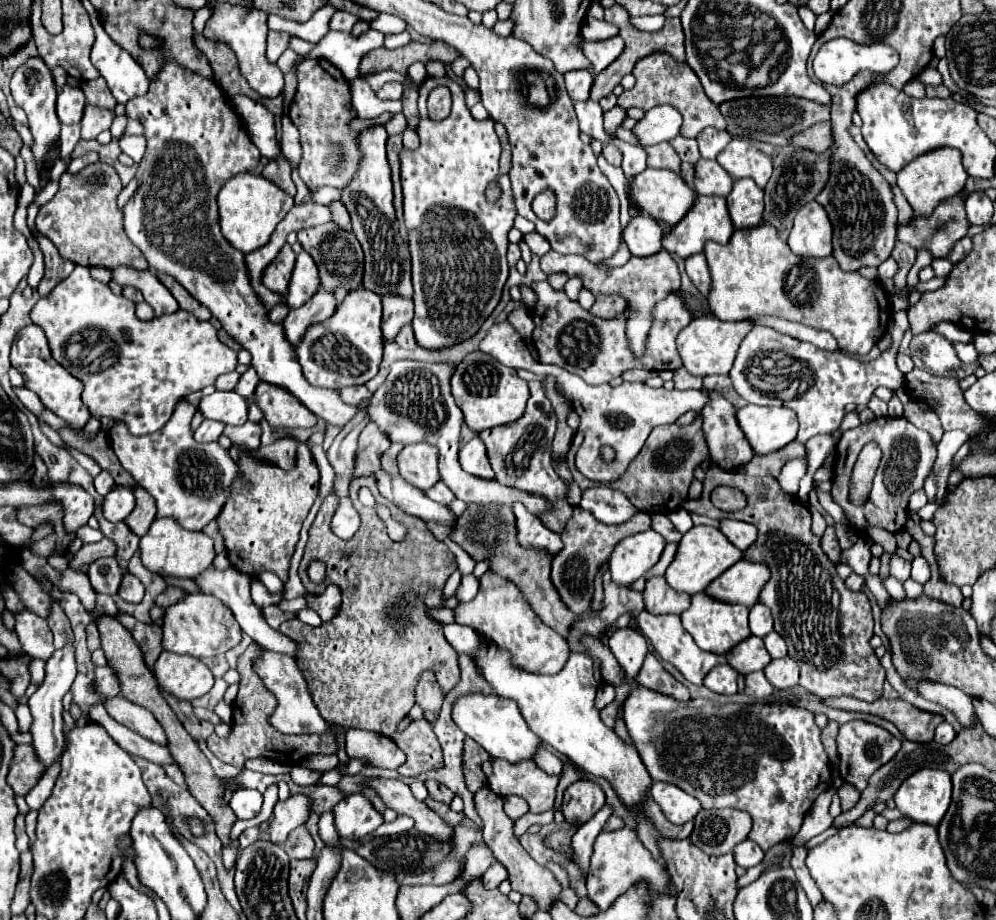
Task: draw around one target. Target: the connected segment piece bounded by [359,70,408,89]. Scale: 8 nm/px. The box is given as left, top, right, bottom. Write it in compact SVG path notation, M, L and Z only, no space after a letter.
M385 70L368 76L359 75L359 77L369 82L369 85L371 85L372 89L380 89L388 81L397 81L401 84L404 84L408 81L407 76L392 70Z

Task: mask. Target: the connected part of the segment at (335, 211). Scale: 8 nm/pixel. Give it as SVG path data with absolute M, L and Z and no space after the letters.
M332 201L328 207L330 207L330 211L332 211L332 221L334 221L340 229L344 229L344 231L352 231L350 215L348 215L344 203L342 203L342 201Z

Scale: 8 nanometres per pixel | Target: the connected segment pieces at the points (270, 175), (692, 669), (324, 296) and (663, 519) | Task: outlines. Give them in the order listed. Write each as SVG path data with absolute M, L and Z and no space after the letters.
M278 155L278 159L274 159L274 161L270 161L270 163L264 167L262 175L264 175L268 181L276 183L284 193L296 195L296 185L294 185L294 181L292 181L292 177L290 177L290 165L288 165L288 161L286 161L282 155Z
M642 611L642 613L638 615L638 625L636 625L636 627L638 627L638 631L640 631L642 635L646 635L646 637L652 641L656 653L658 653L664 661L670 661L670 663L672 663L690 683L694 683L694 685L702 685L704 677L708 675L708 671L710 671L712 667L726 663L726 657L724 657L724 655L716 655L716 653L702 651L702 649L694 643L692 635L682 627L680 615L652 615L652 613L648 613L648 611Z
M320 287L314 293L314 297L310 297L302 307L292 309L288 313L288 317L284 319L284 337L292 347L296 347L310 325L326 321L334 311L336 311L334 293L326 293L326 289Z
M664 514L651 515L652 529L661 534L666 542L678 543L682 538L682 534L674 530L675 527Z

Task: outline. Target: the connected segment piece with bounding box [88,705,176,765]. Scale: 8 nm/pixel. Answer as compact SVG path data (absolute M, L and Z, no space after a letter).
M102 705L92 707L88 715L90 715L92 721L100 723L100 725L108 731L108 735L110 735L126 753L130 753L130 755L134 755L134 757L140 757L140 759L146 759L146 761L152 761L152 763L156 763L156 765L176 765L176 761L174 761L174 757L170 755L168 747L162 747L162 745L158 745L158 743L152 743L152 741L140 737L138 733L126 729L124 725L120 725L118 721L114 721L114 719L106 713L106 709L104 709Z

